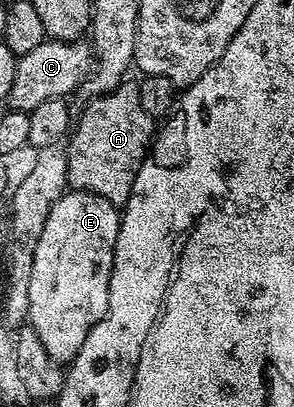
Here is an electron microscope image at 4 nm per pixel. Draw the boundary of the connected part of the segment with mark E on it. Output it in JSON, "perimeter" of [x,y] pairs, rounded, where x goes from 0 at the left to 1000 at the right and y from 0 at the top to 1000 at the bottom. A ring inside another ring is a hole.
{"perimeter":[[[238,464],[228,467],[221,479],[204,484],[204,494],[190,494],[190,504],[177,504],[177,523],[163,523],[163,543],[150,543],[150,572],[136,572],[136,592],[122,592],[109,671],[95,690],[95,740],[102,742],[95,794],[99,801],[122,808],[122,828],[136,828],[136,848],[150,848],[150,857],[163,857],[163,877],[177,877],[201,897],[224,897],[252,885],[259,867],[272,867],[272,848],[286,848],[286,828],[299,828],[306,808],[361,776],[367,720],[374,717],[374,673],[381,671],[381,641],[388,639],[388,604],[401,580],[405,536],[405,511],[381,506],[354,484],[316,479],[306,469]]]}

